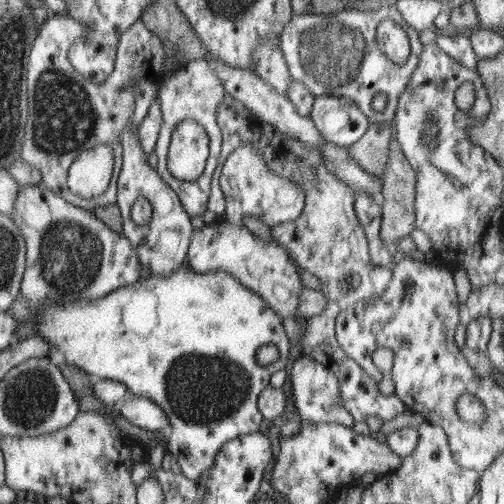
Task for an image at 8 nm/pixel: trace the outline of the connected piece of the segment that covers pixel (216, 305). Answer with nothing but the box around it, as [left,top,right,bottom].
[36,266,291,483]

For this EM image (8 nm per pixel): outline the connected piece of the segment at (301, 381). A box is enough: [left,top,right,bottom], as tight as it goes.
[289,354,355,427]

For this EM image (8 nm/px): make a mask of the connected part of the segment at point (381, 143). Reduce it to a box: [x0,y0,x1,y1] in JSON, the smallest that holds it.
[349,121,392,176]

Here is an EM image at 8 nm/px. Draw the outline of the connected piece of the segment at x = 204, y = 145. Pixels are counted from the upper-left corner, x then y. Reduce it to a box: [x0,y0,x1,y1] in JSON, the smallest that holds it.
[167,119,211,182]

